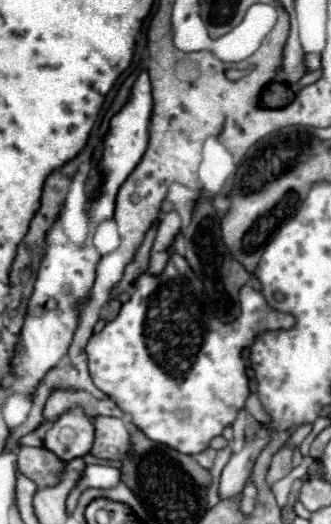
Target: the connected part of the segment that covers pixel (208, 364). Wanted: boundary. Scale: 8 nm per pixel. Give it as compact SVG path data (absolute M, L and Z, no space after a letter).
M171 252L171 258L169 258L169 262L167 262L167 266L165 266L165 270L163 270L161 274L149 274L149 272L141 274L141 276L137 278L137 282L135 282L135 288L137 288L135 294L131 296L129 302L125 302L125 304L121 306L117 318L111 320L109 324L105 324L105 328L103 328L101 332L93 334L93 340L87 342L87 348L85 348L85 350L87 350L87 358L89 358L89 372L91 372L91 378L93 378L95 386L97 386L99 390L103 390L123 412L127 412L127 414L131 414L131 416L135 418L135 420L131 420L131 422L135 422L135 426L137 426L149 440L167 444L169 448L175 448L177 452L183 452L183 454L199 454L201 450L205 450L205 448L209 446L211 438L221 436L223 428L235 422L239 410L245 406L245 400L247 400L247 396L249 396L249 378L247 378L247 372L245 372L245 362L243 362L243 358L241 358L243 348L253 346L253 342L257 340L257 336L259 336L261 332L267 332L267 330L289 330L289 328L293 328L293 316L273 310L273 308L267 304L265 296L263 296L259 290L249 288L249 286L243 286L243 288L239 290L241 316L239 316L237 320L233 320L233 322L221 322L221 320L215 318L215 316L205 316L203 304L201 304L201 302L203 302L205 288L203 288L201 280L195 276L195 272L189 268L189 264L185 262L185 258L183 258L181 254L175 254L175 252Z

